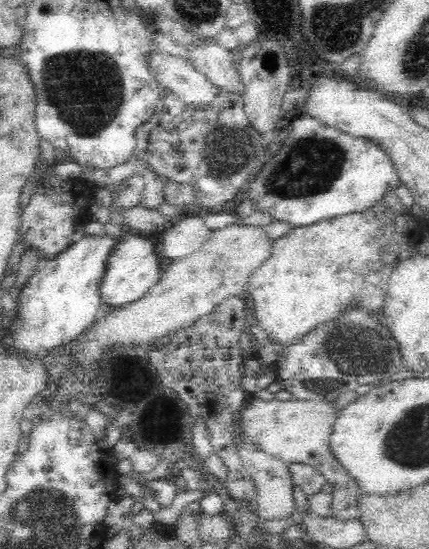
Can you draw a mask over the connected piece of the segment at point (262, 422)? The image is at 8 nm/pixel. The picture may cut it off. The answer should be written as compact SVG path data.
M256 398L253 402L248 404L246 408L242 408L241 412L237 415L238 424L242 425L242 431L248 435L248 437L254 439L254 441L260 443L260 447L267 453L279 457L287 465L290 463L304 463L314 466L325 477L327 482L332 486L342 486L342 484L348 484L355 478L350 475L348 469L340 463L340 461L334 455L332 447L330 447L330 436L334 434L334 424L338 420L341 410L338 410L334 406L333 401L325 401L324 399L310 399L310 400L298 400L290 399L286 401L280 401L272 399L270 401L264 401Z

